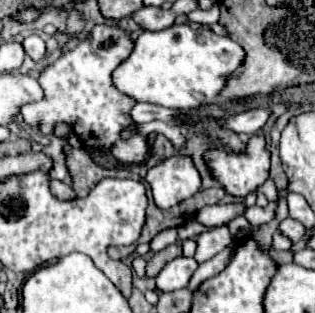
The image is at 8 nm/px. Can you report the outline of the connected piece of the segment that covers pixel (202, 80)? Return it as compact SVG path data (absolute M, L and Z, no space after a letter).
M181 22L157 32L145 30L135 40L133 54L113 72L113 82L123 94L139 102L175 110L195 110L219 102L227 76L243 62L245 50L231 38L205 32L205 28L193 30L187 22Z

